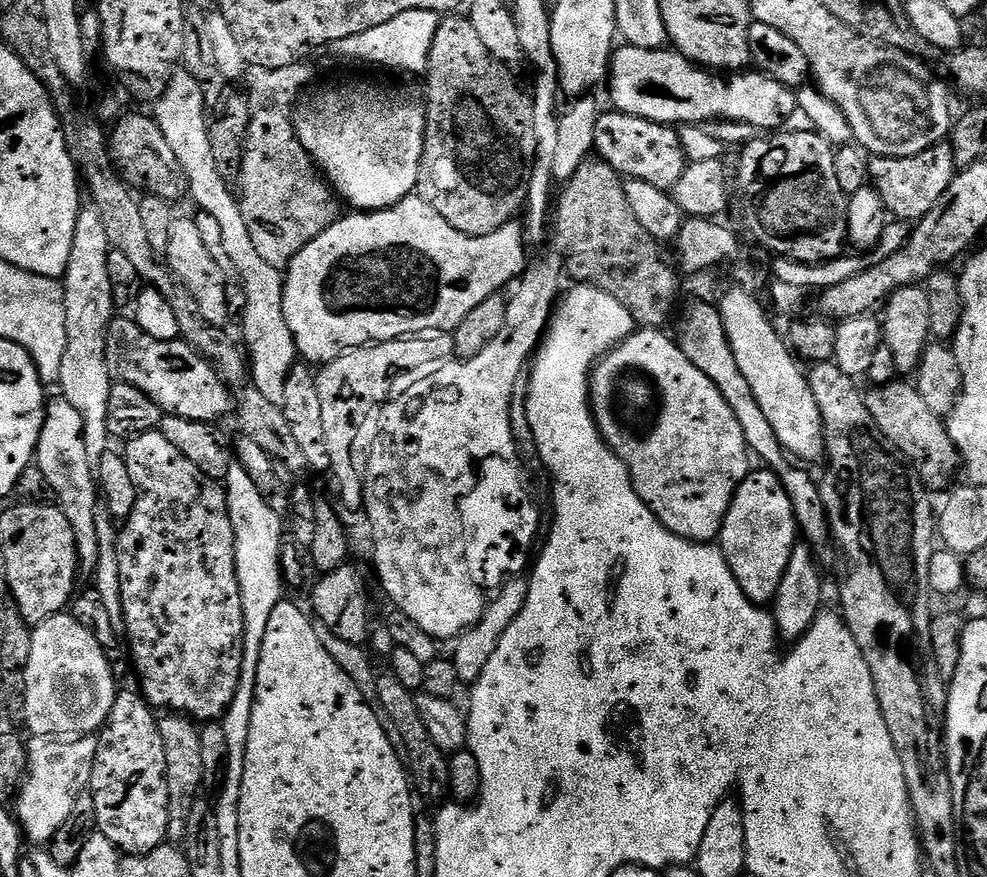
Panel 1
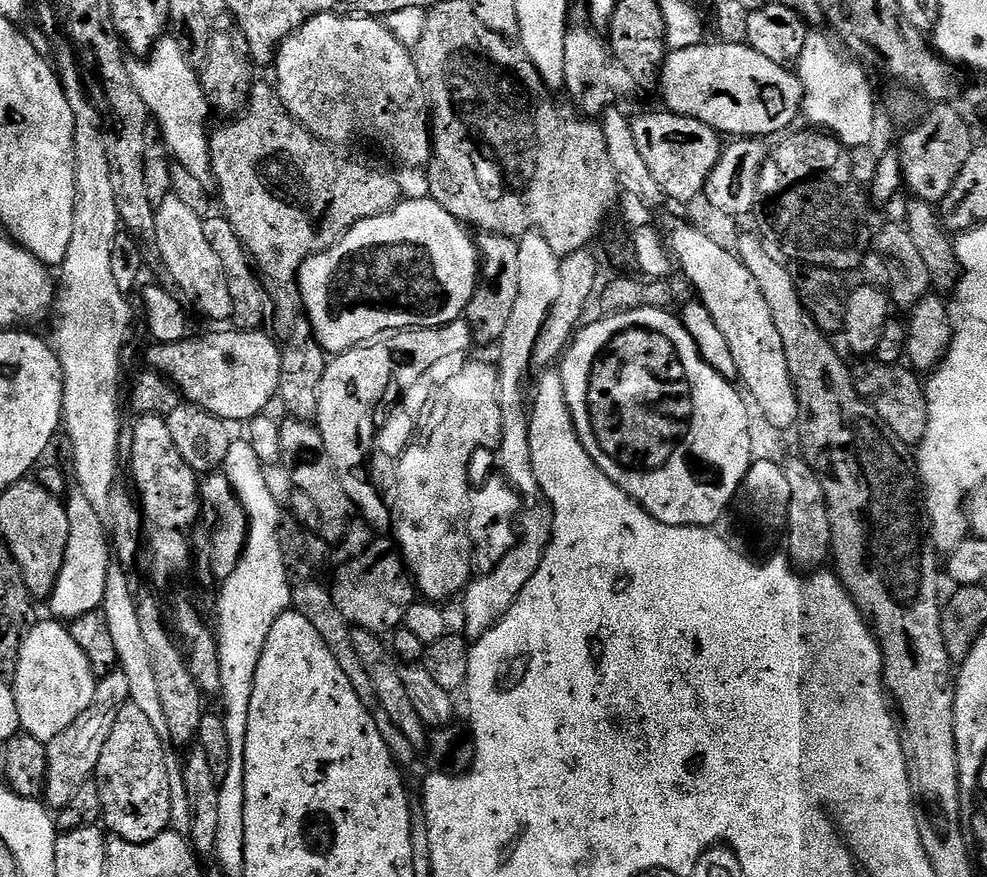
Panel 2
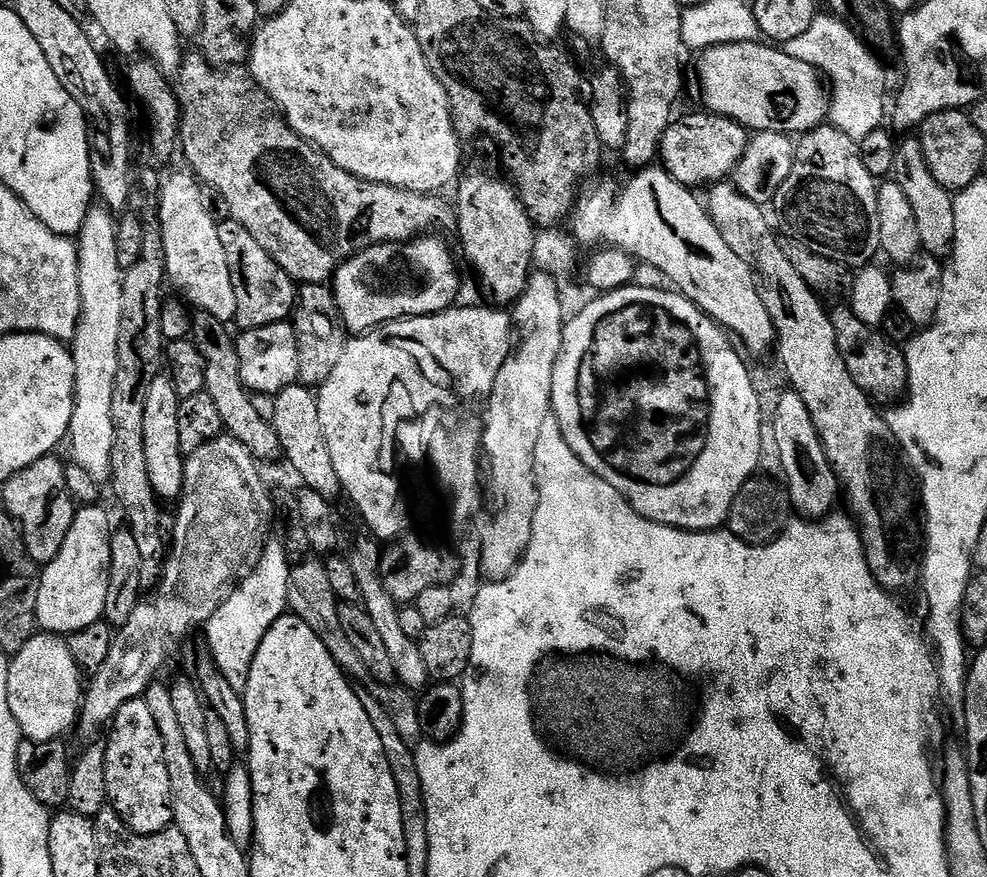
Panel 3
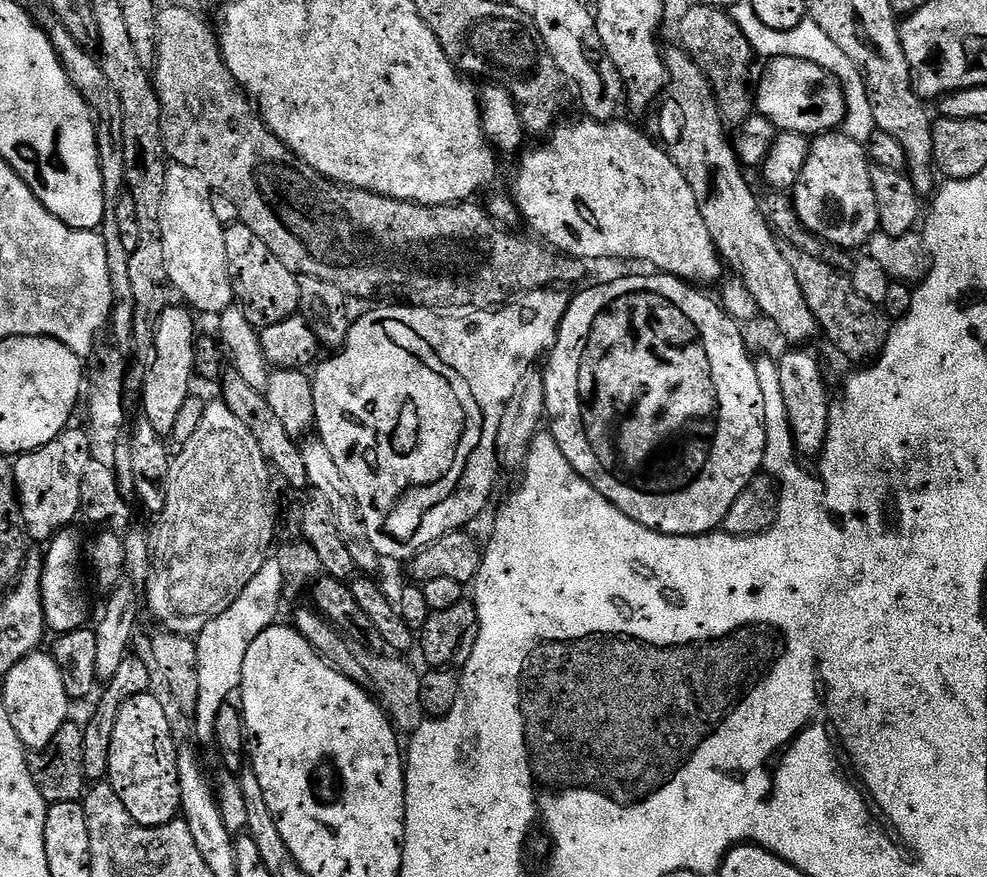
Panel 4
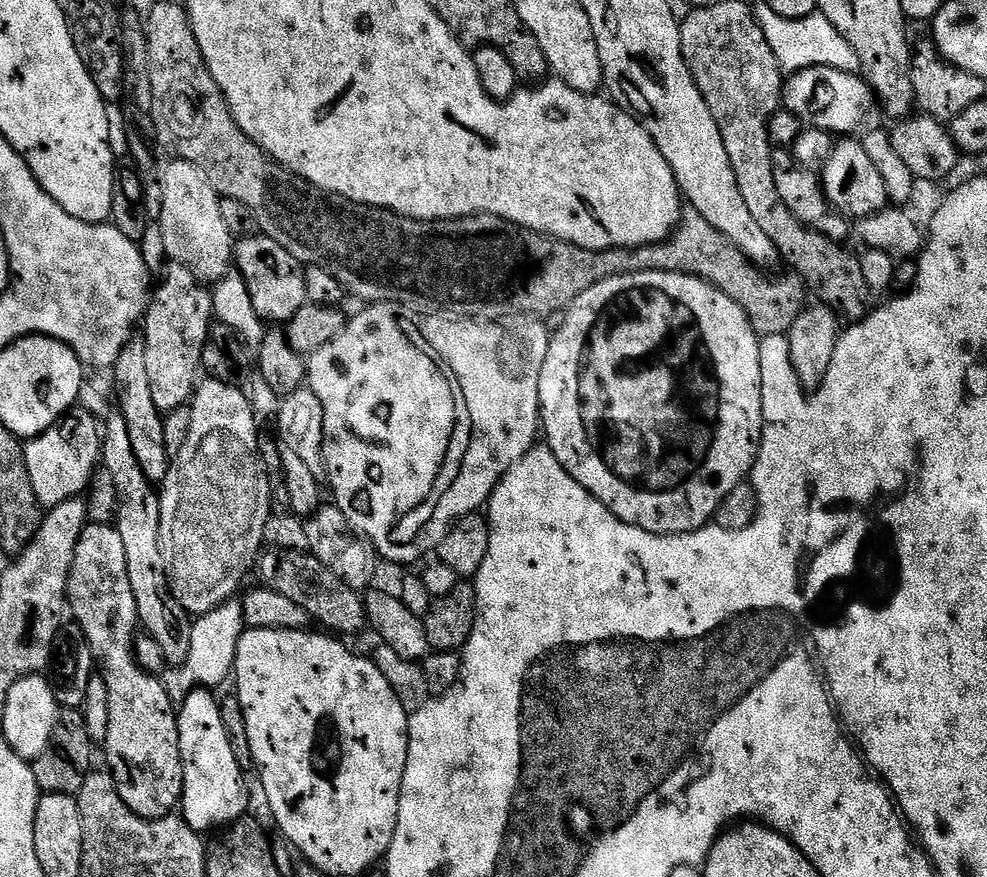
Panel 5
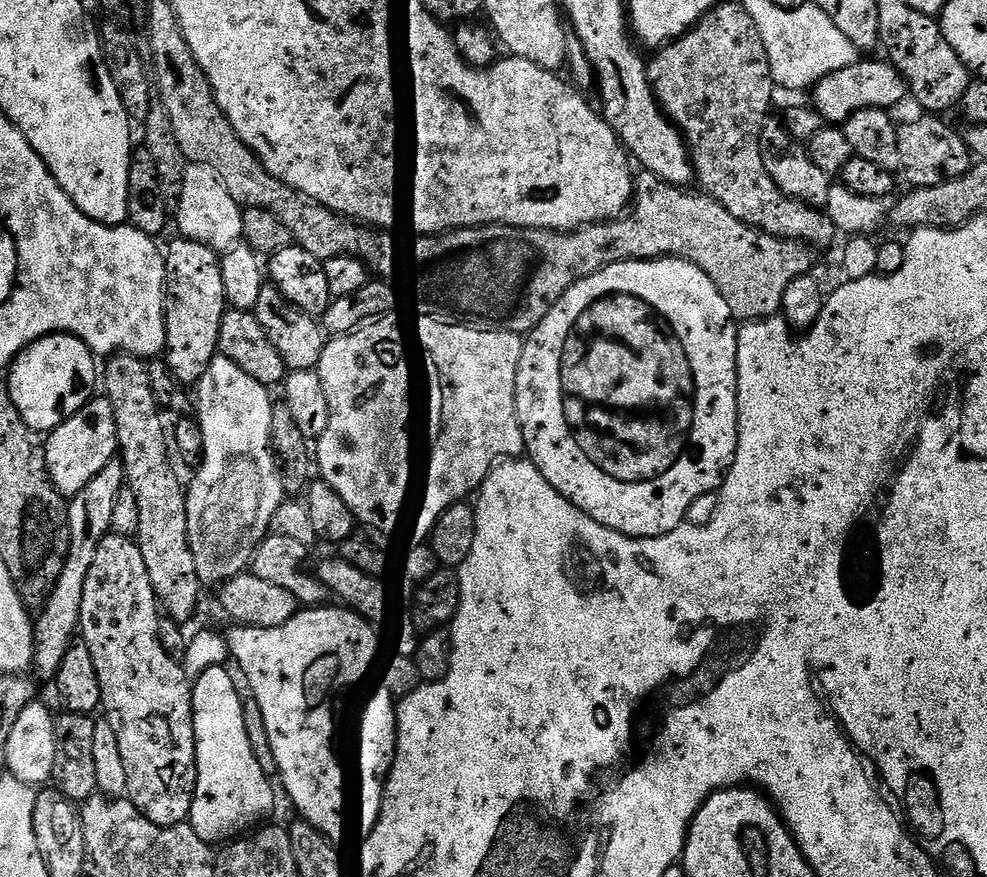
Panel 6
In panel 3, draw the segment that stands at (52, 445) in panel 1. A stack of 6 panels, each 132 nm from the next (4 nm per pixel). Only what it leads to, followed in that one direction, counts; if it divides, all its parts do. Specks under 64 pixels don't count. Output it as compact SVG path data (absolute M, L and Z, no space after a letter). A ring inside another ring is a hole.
M84 506L77 511L70 534L66 534L66 542L62 542L62 550L58 550L58 558L43 565L40 573L36 623L45 633L71 634L86 630L86 626L94 626L94 622L104 619L106 590L110 586L110 542L113 531L114 525L104 506Z

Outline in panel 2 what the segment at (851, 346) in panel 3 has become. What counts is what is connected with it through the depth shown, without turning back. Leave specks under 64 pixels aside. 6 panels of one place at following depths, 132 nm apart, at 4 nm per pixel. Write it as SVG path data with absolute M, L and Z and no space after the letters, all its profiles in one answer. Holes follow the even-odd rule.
M875 358L861 360L864 360L861 364L853 363L850 368L852 381L860 397L872 405L878 418L882 418L882 422L886 422L886 426L890 426L900 440L909 446L919 445L924 425L928 423L928 397L925 385L916 377L919 375L900 362L887 364L885 360Z

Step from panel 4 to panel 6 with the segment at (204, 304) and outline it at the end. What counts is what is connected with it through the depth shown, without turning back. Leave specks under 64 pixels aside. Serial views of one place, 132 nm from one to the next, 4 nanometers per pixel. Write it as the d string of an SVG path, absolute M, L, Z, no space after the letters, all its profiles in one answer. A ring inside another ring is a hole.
M191 162L183 165L179 173L180 197L176 200L176 232L187 240L205 244L207 248L224 250L238 238L241 207L230 198L213 168Z

